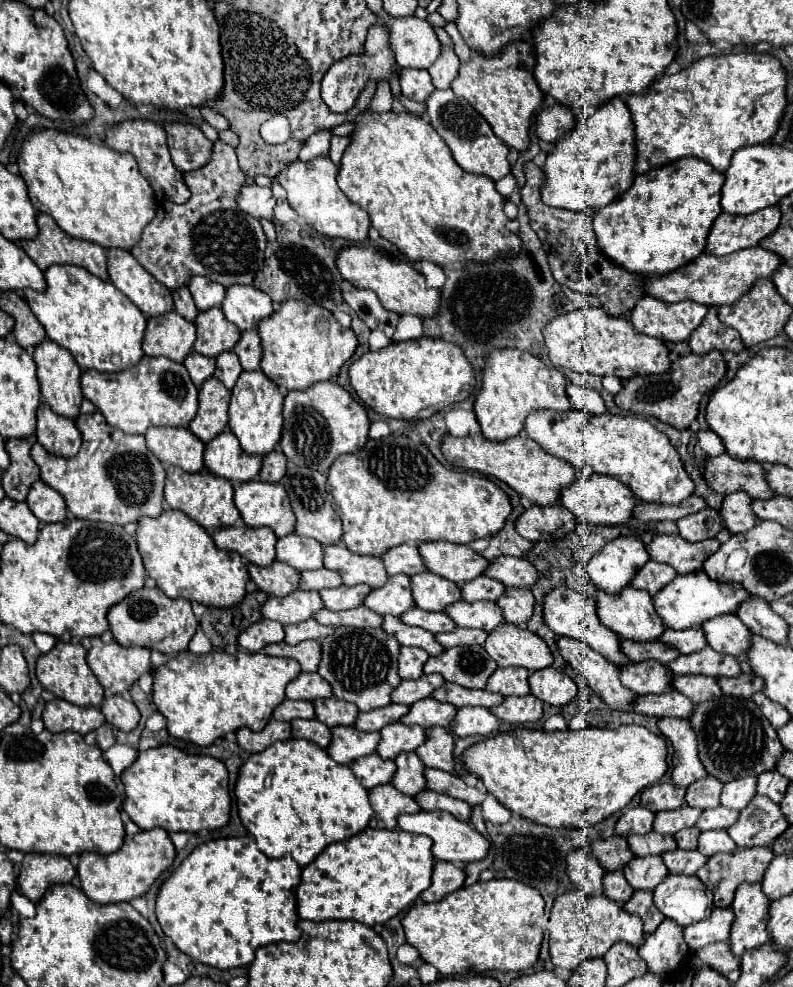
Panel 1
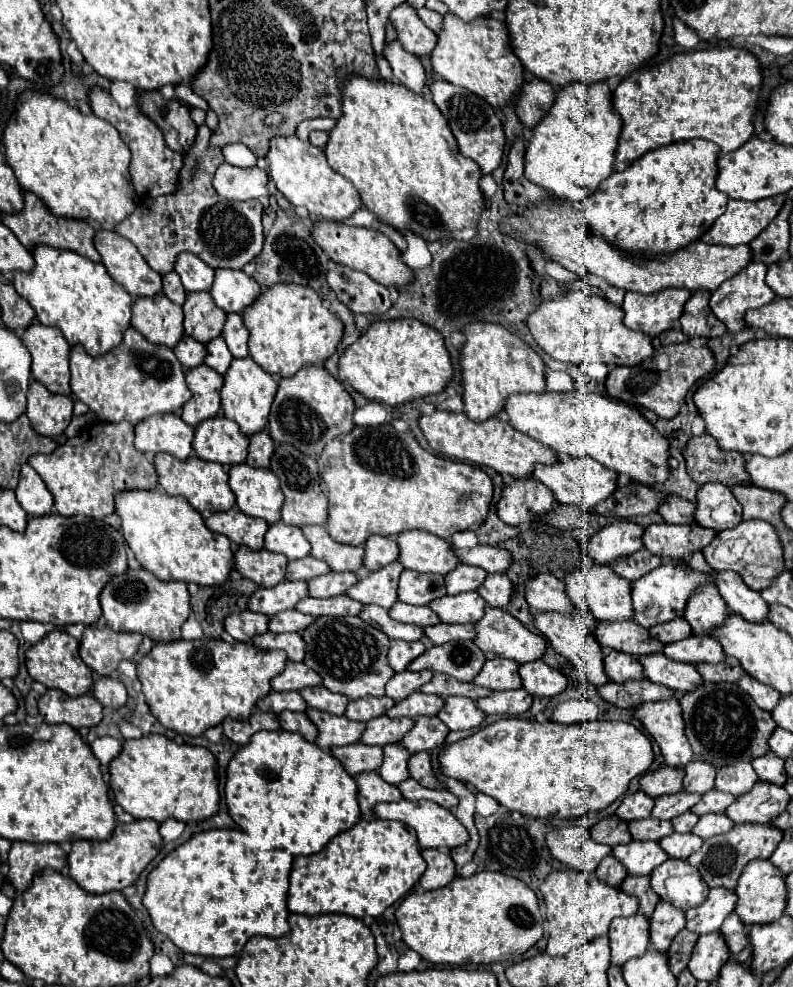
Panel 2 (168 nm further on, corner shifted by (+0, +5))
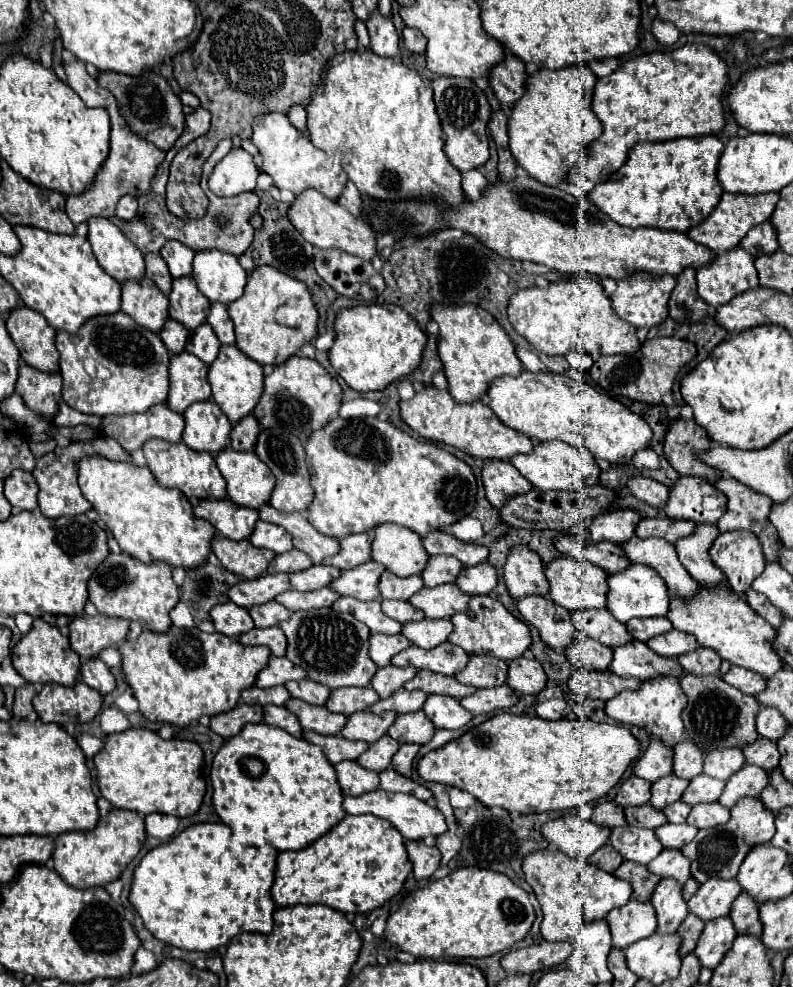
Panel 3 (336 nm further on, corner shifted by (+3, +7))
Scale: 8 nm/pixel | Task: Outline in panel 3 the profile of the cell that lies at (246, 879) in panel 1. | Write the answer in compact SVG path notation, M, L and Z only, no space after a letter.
M224 823L190 825L178 837L154 847L142 857L134 871L130 903L156 939L188 951L214 951L218 947L226 947L232 937L246 931L268 935L274 925L272 913L276 911L270 893L274 885L276 857L278 851L270 845L262 849L244 847L244 851L236 851L232 847L232 831Z

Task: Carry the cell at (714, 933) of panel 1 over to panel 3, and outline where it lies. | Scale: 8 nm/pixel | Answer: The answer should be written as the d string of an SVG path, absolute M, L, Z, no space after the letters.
M712 877L698 887L698 891L688 899L690 913L702 921L712 921L718 917L726 917L730 913L732 901L740 895L738 881Z

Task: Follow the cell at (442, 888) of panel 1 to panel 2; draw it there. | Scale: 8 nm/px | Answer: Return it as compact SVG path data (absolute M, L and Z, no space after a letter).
M421 849L421 855L423 855L425 863L427 863L427 869L419 879L419 885L425 891L439 889L439 887L447 885L455 877L455 863L445 851Z

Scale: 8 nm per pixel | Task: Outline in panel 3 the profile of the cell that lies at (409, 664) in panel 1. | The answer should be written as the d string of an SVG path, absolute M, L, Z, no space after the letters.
M370 635L370 657L380 667L388 665L396 653L408 647L410 641L402 635Z

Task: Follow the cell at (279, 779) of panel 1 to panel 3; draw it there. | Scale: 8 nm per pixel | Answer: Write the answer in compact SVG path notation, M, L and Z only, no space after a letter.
M250 723L240 731L240 735L230 737L214 757L210 779L214 787L214 809L230 827L232 847L236 851L244 851L244 847L262 849L266 845L272 845L272 849L278 851L300 851L346 817L342 807L344 793L340 789L336 769L324 753L316 745L292 737L282 729L268 727L266 723Z

